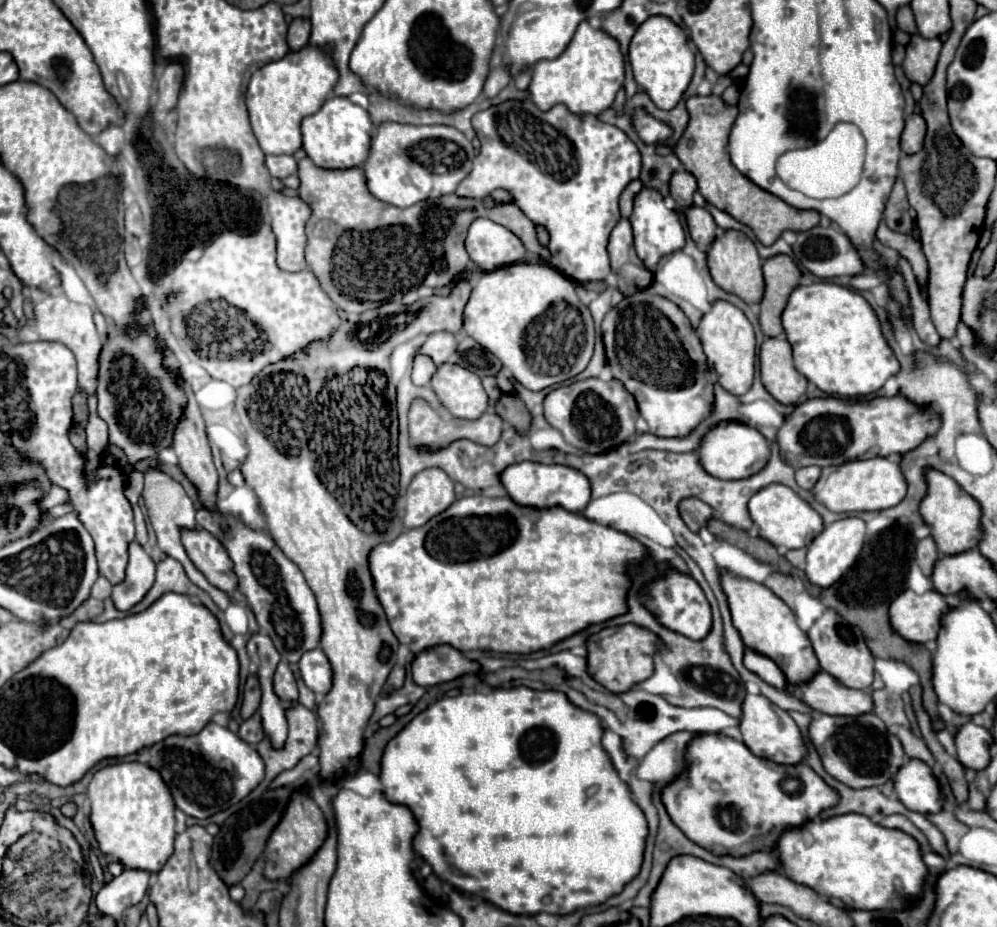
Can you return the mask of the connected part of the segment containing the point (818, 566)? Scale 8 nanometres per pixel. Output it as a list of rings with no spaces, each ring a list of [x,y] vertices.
[[[848,516],[842,520],[836,520],[824,528],[824,532],[808,546],[808,566],[806,566],[806,576],[812,584],[828,588],[834,582],[842,578],[842,574],[856,562],[866,538],[866,522],[856,516]]]

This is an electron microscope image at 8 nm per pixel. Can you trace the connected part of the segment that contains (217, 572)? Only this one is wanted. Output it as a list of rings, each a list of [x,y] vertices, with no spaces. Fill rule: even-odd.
[[[184,530],[182,542],[190,560],[208,578],[210,584],[226,594],[238,590],[238,576],[234,572],[234,564],[218,538],[214,538],[206,530]]]

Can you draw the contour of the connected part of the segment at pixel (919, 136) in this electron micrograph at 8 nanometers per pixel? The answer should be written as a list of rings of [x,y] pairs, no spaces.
[[[920,114],[906,118],[906,128],[902,132],[902,150],[906,154],[916,154],[922,150],[926,138],[926,120]]]

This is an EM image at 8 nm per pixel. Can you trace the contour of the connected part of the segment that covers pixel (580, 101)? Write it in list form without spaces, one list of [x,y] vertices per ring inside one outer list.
[[[580,22],[574,38],[566,50],[554,60],[538,60],[530,82],[530,96],[540,110],[548,110],[554,104],[566,104],[576,114],[600,114],[610,108],[616,92],[624,82],[624,58],[620,44],[608,32],[596,30],[590,22]]]

